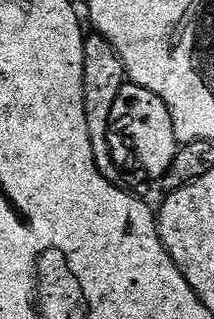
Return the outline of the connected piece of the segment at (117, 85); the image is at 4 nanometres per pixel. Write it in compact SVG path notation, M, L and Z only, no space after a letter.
M97 35L87 36L84 43L84 111L88 119L88 139L92 143L96 167L104 175L104 179L113 182L117 182L119 178L118 165L114 162L113 151L110 150L110 125L112 129L114 104L127 81L126 68L112 43Z

